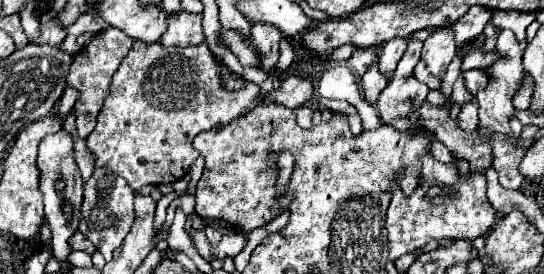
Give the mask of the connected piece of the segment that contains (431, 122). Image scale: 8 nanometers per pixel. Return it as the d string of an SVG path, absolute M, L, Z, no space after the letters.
M421 103L417 111L409 115L411 123L417 119L423 119L423 125L435 133L435 137L457 157L463 157L473 173L485 173L491 163L493 163L493 151L489 149L487 141L477 141L477 129L475 131L465 131L457 125L457 121L449 115L447 109L433 107L429 103Z

